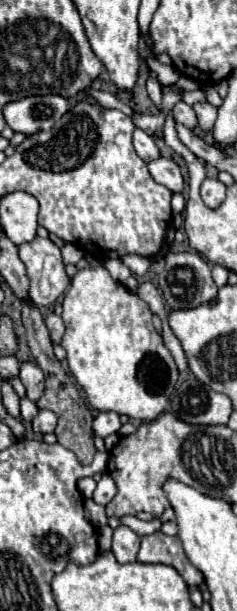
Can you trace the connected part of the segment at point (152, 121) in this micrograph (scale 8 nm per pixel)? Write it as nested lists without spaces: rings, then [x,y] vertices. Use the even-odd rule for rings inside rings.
[[[158,113],[158,115],[134,115],[132,117],[134,125],[150,135],[162,135],[162,125],[164,125],[164,113]]]

